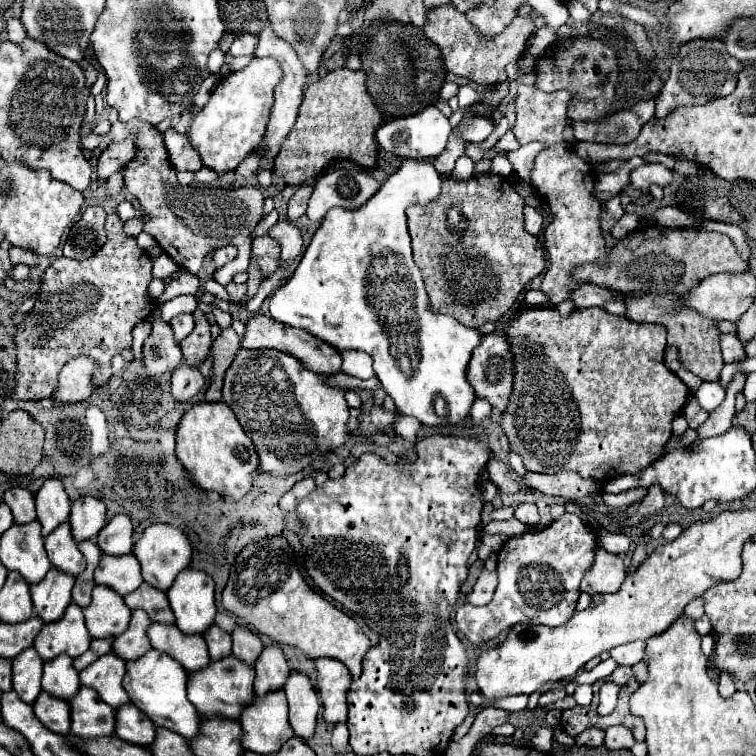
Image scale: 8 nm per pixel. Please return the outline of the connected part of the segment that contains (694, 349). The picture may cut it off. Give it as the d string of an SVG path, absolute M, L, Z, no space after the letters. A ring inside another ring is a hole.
M643 227L633 231L631 235L623 237L613 245L605 257L603 263L585 263L581 267L575 267L573 279L587 281L599 287L607 287L609 291L617 291L623 295L623 301L627 305L627 317L631 321L641 323L661 323L667 329L667 345L675 345L679 349L679 363L687 371L695 373L703 381L717 381L719 373L723 369L723 357L719 347L719 327L717 321L707 319L703 315L697 315L697 311L687 309L683 305L683 295L701 283L703 277L715 275L715 273L741 273L747 269L747 263L737 255L733 241L723 233L713 231L697 231L697 229L665 229L665 227Z

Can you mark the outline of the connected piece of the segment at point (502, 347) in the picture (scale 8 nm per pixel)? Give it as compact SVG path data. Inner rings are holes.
M503 331L483 335L483 341L479 343L479 347L475 347L475 351L471 355L471 363L467 367L467 381L471 383L471 387L479 399L489 401L493 405L493 409L497 409L497 411L505 409L507 397L513 387L513 355L509 353Z

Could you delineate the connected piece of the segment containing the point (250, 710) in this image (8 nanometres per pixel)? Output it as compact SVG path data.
M283 691L255 697L255 703L243 711L239 723L243 727L243 747L253 753L275 753L293 737Z

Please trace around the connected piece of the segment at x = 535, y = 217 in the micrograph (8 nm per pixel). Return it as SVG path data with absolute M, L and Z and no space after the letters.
M525 213L525 229L531 233L531 235L539 235L543 227L543 217L541 213Z

